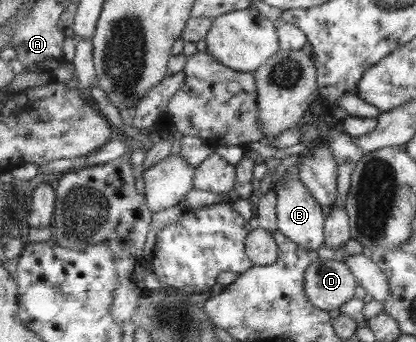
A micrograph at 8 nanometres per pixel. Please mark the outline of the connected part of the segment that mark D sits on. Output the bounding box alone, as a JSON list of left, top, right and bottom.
[305,259,357,309]

